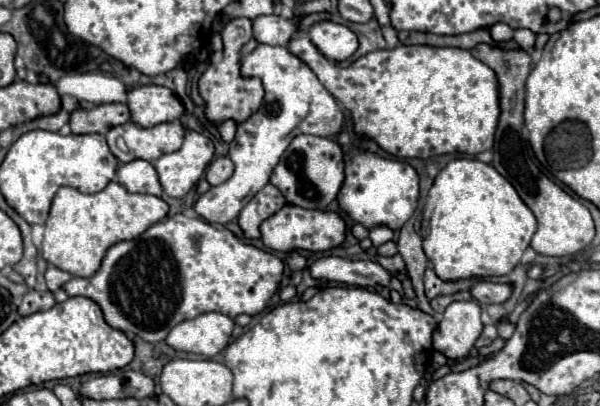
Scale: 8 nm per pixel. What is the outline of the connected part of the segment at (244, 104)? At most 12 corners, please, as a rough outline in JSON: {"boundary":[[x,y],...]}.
{"boundary":[[249,18],[227,22],[223,60],[199,78],[205,116],[237,124],[261,108],[259,78],[241,74]]}

